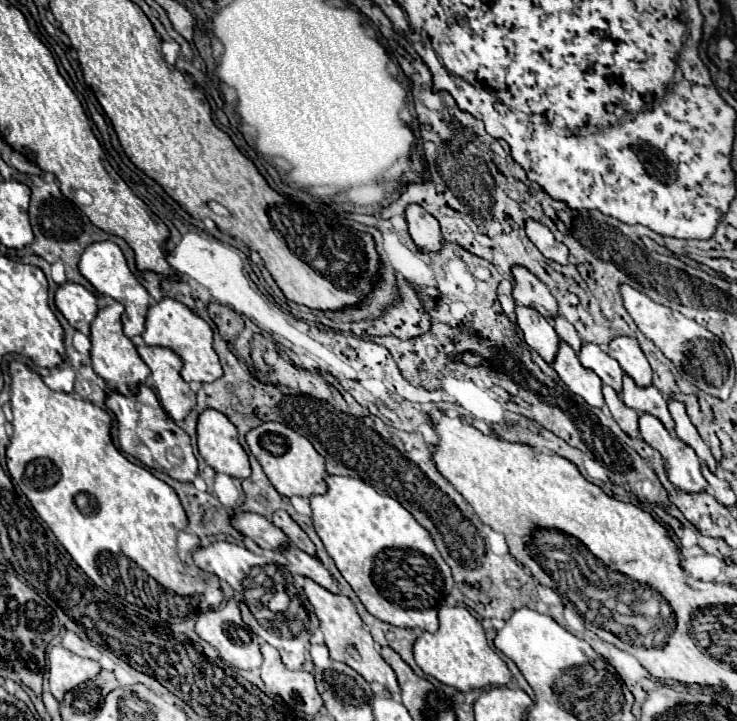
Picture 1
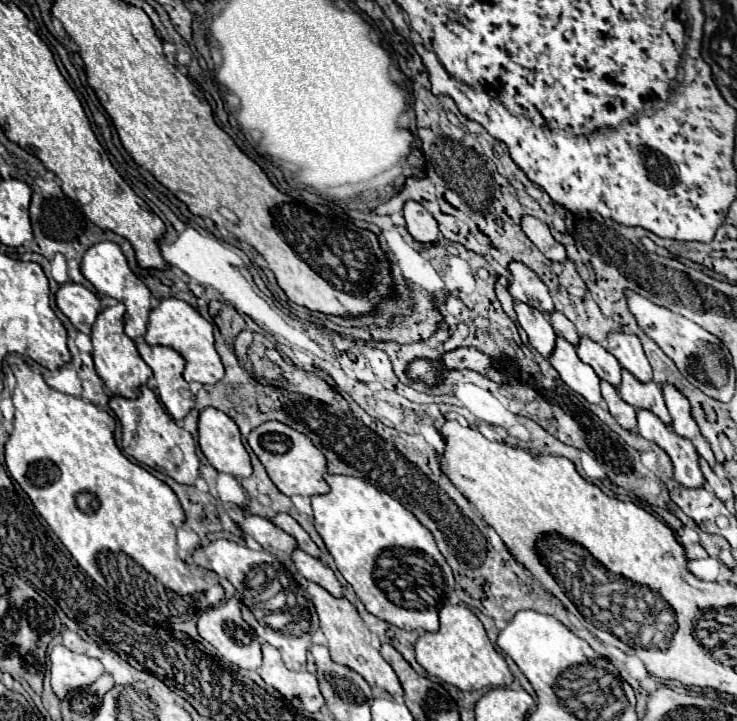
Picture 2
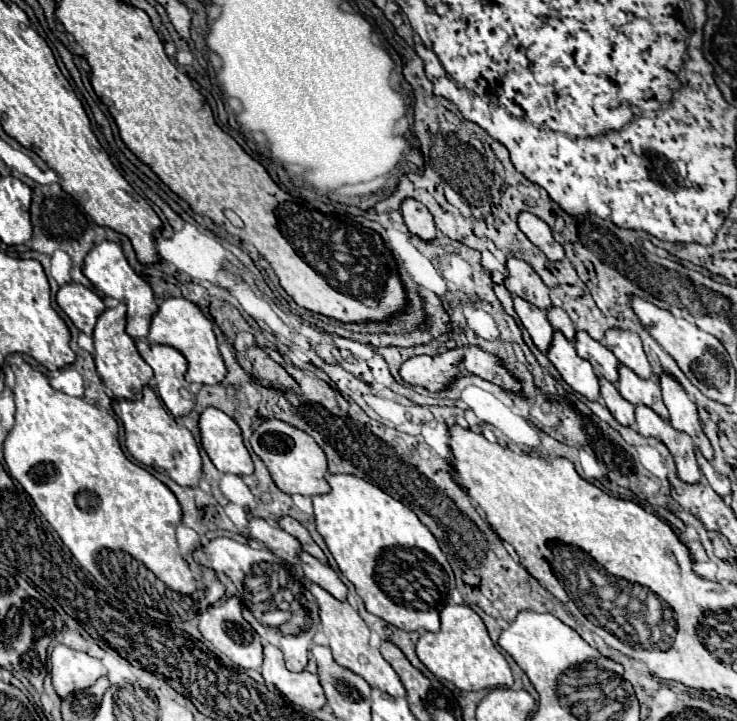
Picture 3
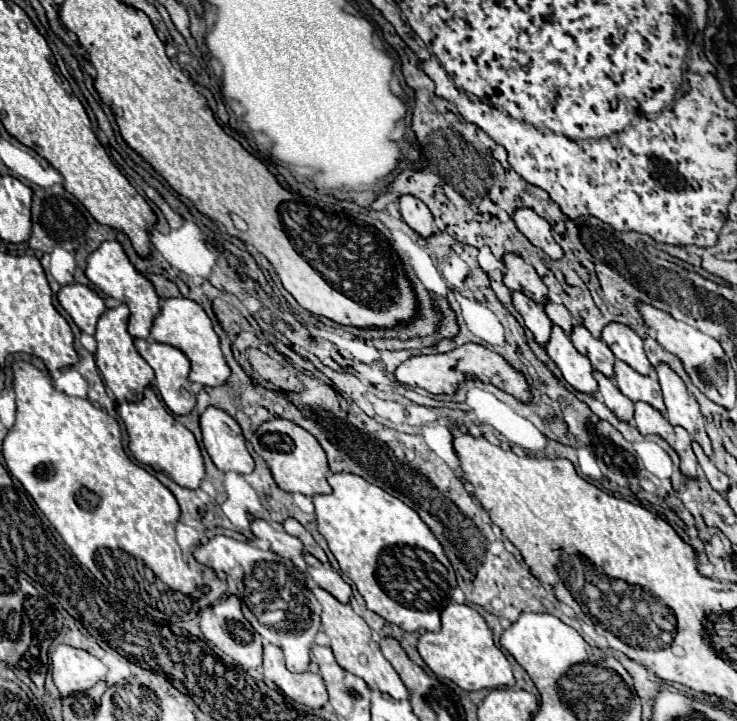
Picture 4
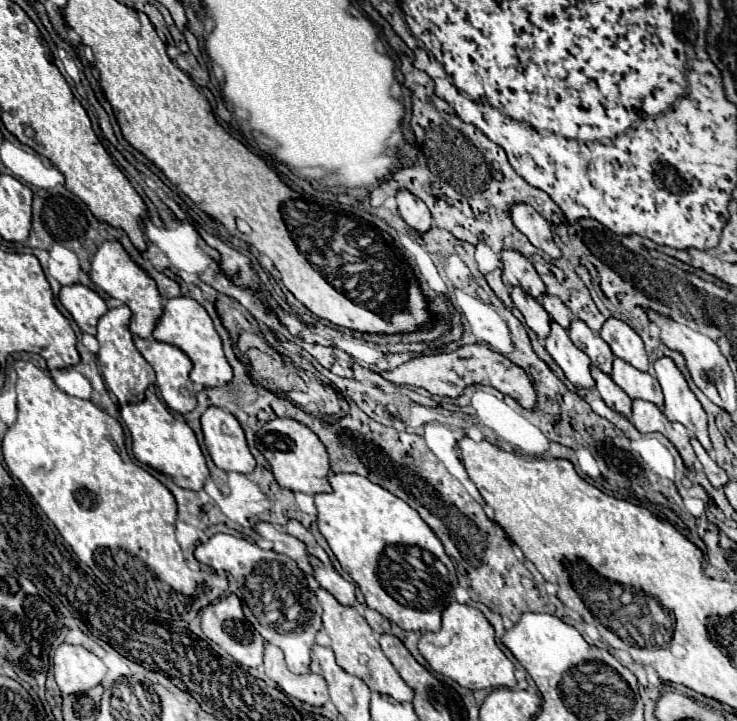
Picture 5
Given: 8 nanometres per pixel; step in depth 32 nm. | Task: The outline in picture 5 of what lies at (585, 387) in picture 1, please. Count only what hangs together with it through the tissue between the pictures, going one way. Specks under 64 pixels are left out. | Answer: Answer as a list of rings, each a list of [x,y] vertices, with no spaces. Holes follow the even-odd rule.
[[[552,320],[550,326],[550,336],[544,340],[548,354],[564,370],[572,384],[580,388],[592,388],[594,380],[590,376],[590,358],[568,338],[568,332],[560,324],[554,324]]]

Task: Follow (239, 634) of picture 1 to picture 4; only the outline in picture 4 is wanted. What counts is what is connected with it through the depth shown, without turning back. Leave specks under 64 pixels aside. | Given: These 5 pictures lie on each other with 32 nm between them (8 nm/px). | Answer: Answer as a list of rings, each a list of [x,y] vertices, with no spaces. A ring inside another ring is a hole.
[[[226,596],[218,604],[210,604],[200,616],[200,630],[202,634],[216,644],[222,652],[226,652],[238,666],[242,668],[258,668],[262,666],[262,636],[250,626],[250,622],[242,616],[240,600],[236,596]]]

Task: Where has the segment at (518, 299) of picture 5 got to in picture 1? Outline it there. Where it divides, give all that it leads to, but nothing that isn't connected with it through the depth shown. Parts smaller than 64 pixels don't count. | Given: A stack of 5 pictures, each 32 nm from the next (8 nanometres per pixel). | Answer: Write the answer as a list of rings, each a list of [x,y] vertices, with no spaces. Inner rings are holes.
[[[516,306],[516,316],[518,316],[518,326],[524,330],[526,344],[534,348],[546,362],[552,362],[560,342],[552,324],[548,320],[542,320],[542,316],[534,312],[534,308]]]

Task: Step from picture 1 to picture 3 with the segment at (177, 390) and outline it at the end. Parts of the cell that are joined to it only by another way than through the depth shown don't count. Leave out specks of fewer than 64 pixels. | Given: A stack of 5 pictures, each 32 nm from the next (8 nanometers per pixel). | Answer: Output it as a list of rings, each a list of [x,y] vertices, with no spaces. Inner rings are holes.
[[[136,340],[140,356],[150,364],[156,378],[156,390],[172,416],[186,416],[194,408],[194,394],[186,382],[188,360],[176,348],[164,344],[150,344],[148,340]]]

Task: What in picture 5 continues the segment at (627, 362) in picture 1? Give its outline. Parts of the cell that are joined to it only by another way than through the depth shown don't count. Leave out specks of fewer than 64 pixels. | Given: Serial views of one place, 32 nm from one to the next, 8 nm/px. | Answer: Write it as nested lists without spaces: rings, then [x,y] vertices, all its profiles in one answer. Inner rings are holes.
[[[610,316],[604,322],[604,326],[600,330],[600,336],[608,342],[614,356],[626,360],[628,364],[632,364],[634,368],[638,368],[642,372],[650,370],[650,362],[646,358],[644,342],[626,322]]]

